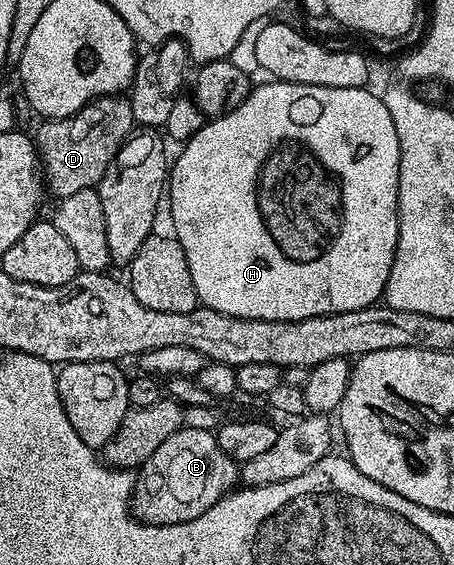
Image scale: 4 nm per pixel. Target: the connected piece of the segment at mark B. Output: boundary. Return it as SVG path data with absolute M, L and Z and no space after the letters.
M184 427L169 435L138 470L133 481L133 513L148 525L180 525L205 515L240 481L240 462L221 451L214 432Z

